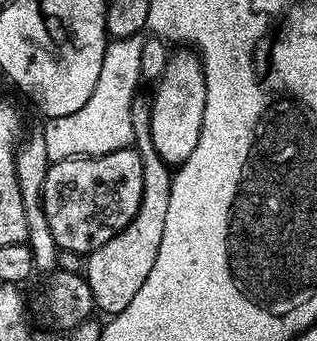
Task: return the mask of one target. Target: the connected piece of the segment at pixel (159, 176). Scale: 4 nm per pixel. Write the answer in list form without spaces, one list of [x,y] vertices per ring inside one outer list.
[[[138,94],[132,100],[130,111],[133,148],[140,156],[143,166],[143,194],[138,212],[125,229],[88,254],[85,270],[83,269],[83,276],[92,290],[94,307],[100,313],[105,313],[105,316],[123,312],[131,304],[147,276],[151,274],[163,240],[173,172],[169,164],[155,151],[154,141],[151,140],[151,106],[148,97]]]

